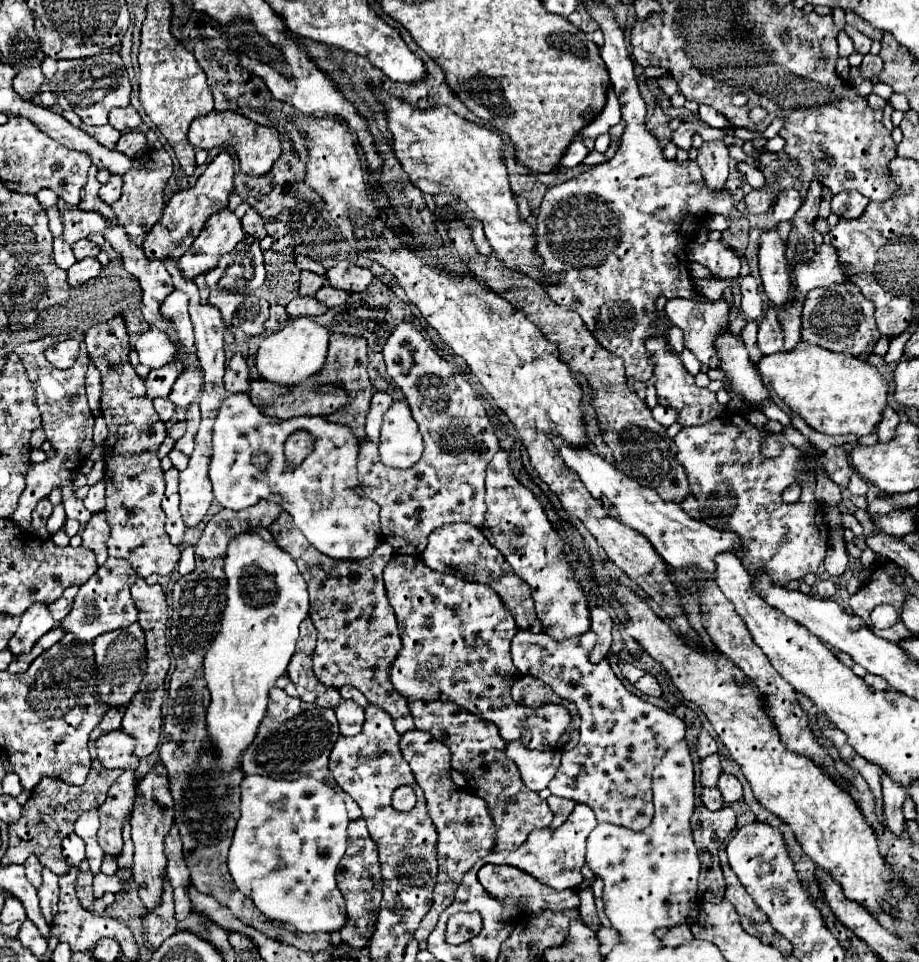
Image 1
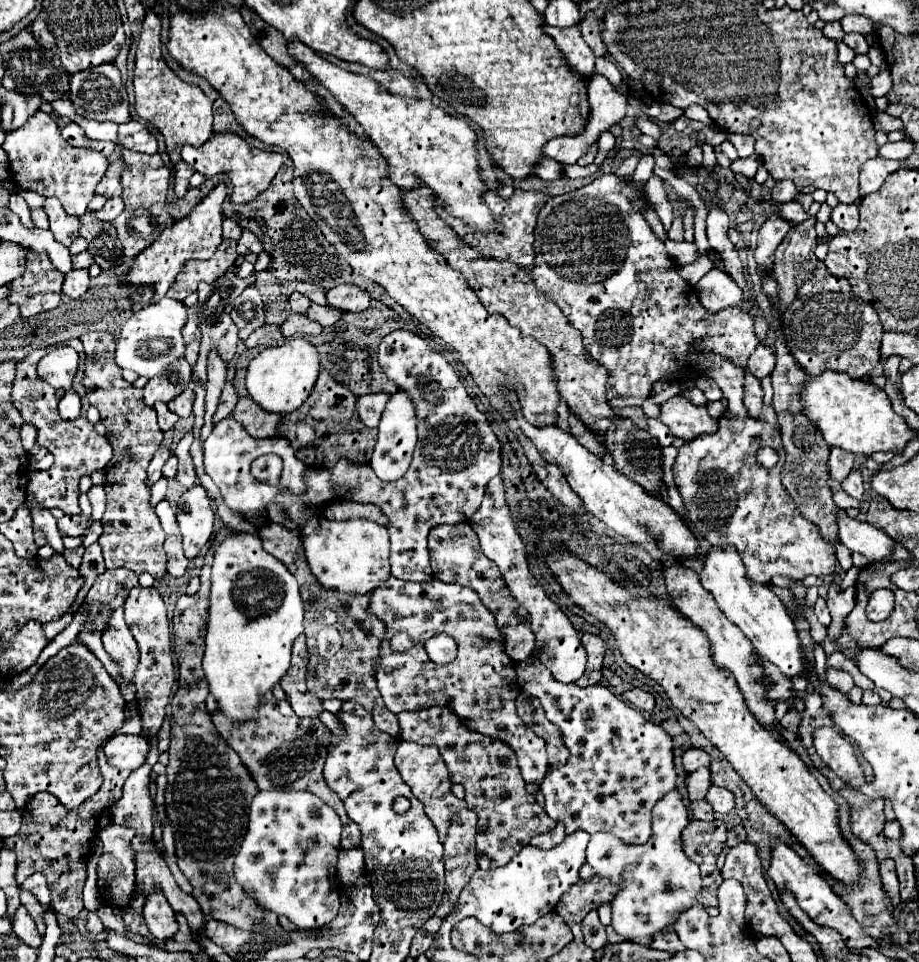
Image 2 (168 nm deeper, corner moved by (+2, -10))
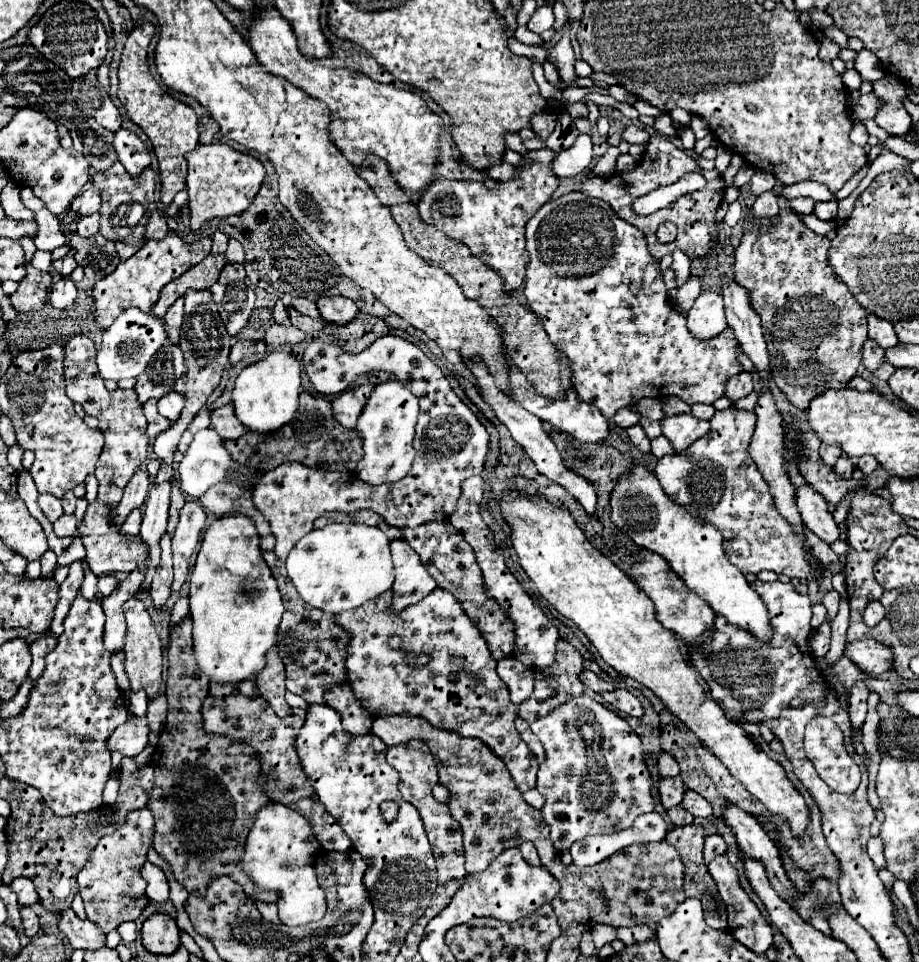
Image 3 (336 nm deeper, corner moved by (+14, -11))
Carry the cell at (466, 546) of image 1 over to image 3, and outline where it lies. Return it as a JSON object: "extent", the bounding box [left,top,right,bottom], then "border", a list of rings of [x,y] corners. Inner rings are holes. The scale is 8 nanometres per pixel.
{"extent":[392,522,512,660],"border":[[[426,522],[414,530],[394,530],[392,538],[404,538],[418,552],[422,564],[434,576],[438,588],[448,590],[462,604],[466,616],[476,624],[476,628],[484,636],[494,660],[508,658],[512,654],[512,622],[504,616],[504,610],[494,600],[488,600],[488,596],[484,596],[484,578],[480,566],[476,564],[470,544],[460,536],[460,532],[456,532],[448,522]]]}

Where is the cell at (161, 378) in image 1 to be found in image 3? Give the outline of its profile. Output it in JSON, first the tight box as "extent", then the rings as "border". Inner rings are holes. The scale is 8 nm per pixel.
{"extent":[136,344,184,404],"border":[[[166,344],[152,356],[146,370],[136,378],[136,392],[140,404],[150,398],[162,398],[174,390],[176,380],[184,372],[184,356],[182,350],[174,344]]]}

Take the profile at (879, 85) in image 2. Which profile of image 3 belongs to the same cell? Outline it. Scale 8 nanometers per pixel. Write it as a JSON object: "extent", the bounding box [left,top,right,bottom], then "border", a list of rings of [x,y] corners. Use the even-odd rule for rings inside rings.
{"extent":[854,48,884,82],"border":[[[862,48],[862,50],[858,52],[854,66],[856,66],[856,70],[860,72],[860,76],[862,76],[864,80],[874,82],[874,80],[878,80],[880,76],[884,76],[884,70],[882,70],[880,64],[878,64],[878,58],[876,58],[870,50],[866,50],[866,48]]]}

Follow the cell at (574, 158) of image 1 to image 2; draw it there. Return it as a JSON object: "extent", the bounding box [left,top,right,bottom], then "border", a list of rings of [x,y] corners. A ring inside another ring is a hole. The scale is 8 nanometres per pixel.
{"extent":[534,157,564,181],"border":[[[542,157],[534,169],[534,175],[546,181],[558,181],[564,177],[564,165],[560,165],[560,161],[550,159],[550,157]]]}

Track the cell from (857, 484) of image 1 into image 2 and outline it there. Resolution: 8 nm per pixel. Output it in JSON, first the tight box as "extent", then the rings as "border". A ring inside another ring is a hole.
{"extent":[842,471,864,499],"border":[[[852,471],[852,475],[848,475],[846,481],[842,481],[842,489],[854,497],[854,499],[862,499],[864,495],[864,481],[862,481],[862,475],[858,471]]]}

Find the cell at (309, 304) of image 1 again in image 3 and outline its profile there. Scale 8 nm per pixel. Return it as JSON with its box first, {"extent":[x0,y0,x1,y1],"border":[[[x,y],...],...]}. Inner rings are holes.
{"extent":[264,324,306,352],"border":[[[272,324],[264,336],[266,348],[268,352],[280,350],[284,346],[294,346],[300,344],[306,338],[304,332],[300,332],[296,326],[280,326],[280,324]]]}

